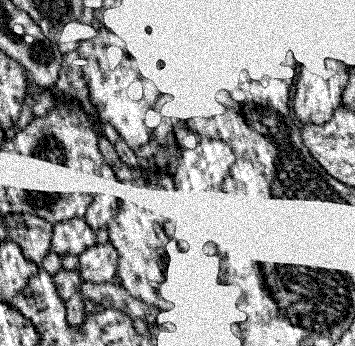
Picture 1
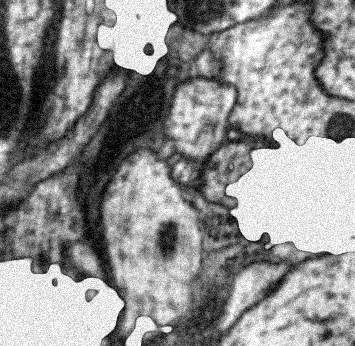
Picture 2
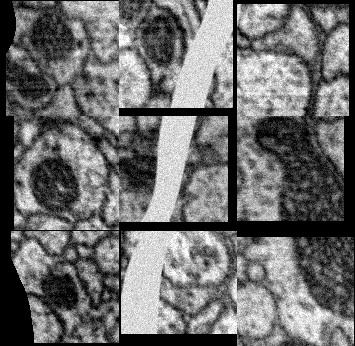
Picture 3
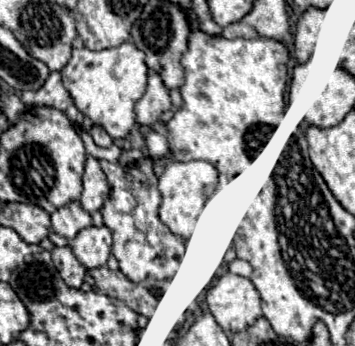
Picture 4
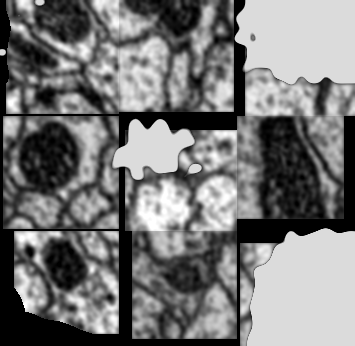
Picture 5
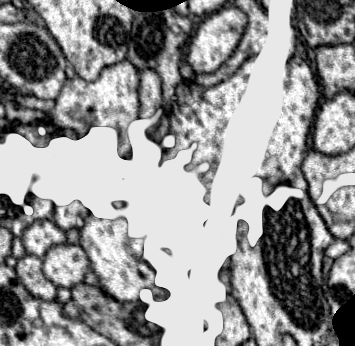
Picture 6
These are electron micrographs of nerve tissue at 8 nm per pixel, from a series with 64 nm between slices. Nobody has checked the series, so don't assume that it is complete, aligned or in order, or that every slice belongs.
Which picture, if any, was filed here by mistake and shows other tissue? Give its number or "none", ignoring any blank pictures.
2

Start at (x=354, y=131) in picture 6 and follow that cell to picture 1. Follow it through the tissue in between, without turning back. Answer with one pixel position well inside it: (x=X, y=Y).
(x=320, y=90)

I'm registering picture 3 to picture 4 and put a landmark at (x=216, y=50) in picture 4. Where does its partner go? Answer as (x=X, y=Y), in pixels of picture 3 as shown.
(x=243, y=65)

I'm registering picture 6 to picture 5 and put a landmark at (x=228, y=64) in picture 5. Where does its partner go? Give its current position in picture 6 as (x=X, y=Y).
(x=196, y=102)

